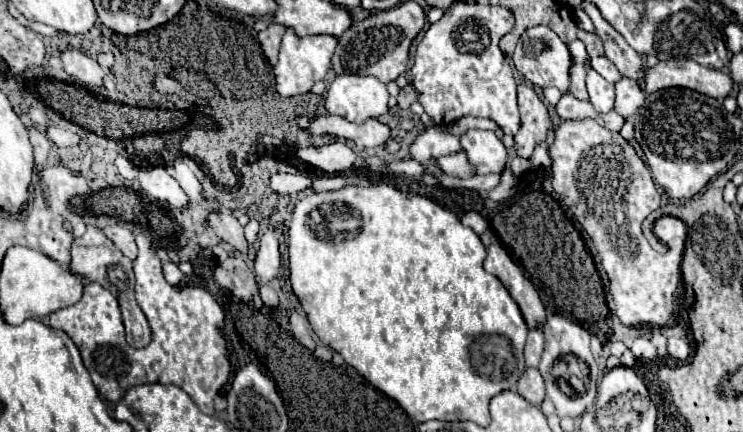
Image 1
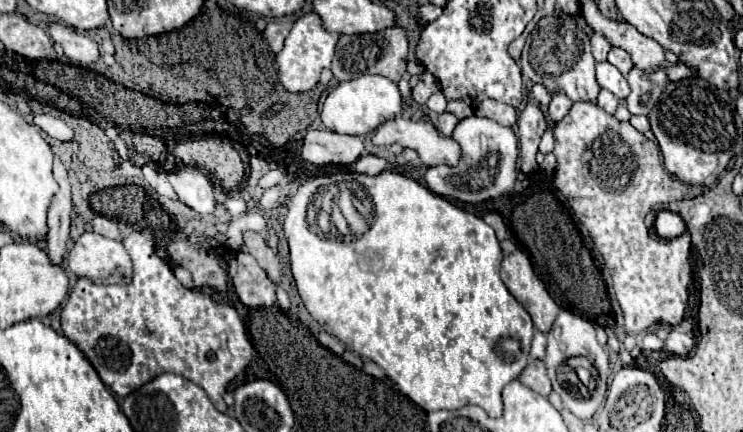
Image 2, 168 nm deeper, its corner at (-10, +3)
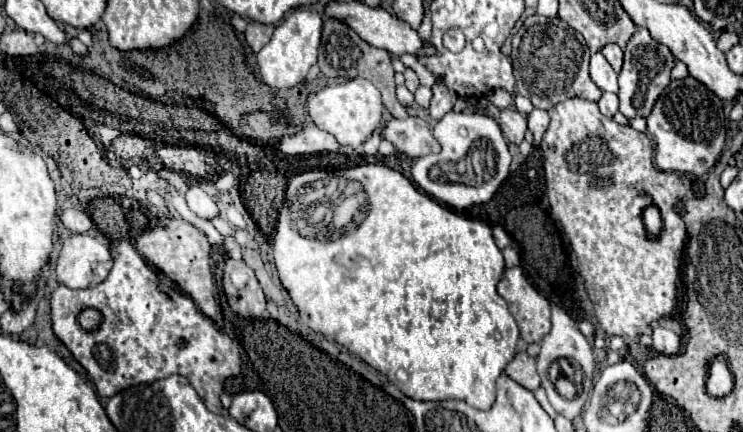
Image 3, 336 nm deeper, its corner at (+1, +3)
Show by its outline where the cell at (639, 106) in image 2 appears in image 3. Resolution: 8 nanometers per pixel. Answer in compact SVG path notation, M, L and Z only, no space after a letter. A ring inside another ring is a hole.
M636 28L636 32L632 34L632 40L628 40L624 48L624 66L618 76L620 112L626 118L634 118L634 116L646 118L652 112L652 106L658 100L660 92L664 92L664 88L670 84L670 72L674 64L676 64L676 58L668 48L664 48L664 44L652 40L646 28Z

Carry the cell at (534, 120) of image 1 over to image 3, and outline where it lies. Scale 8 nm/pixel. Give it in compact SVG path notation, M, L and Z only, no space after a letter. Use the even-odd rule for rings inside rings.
M510 108L500 110L498 124L500 124L502 134L506 136L508 142L520 144L524 140L524 134L526 134L526 116L522 116L520 112L510 110Z

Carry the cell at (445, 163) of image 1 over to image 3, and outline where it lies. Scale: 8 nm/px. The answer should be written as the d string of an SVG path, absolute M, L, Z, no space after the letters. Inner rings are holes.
M408 116L404 120L390 118L382 136L396 146L402 154L410 158L420 158L432 152L440 152L440 144L432 136L432 130L426 120L418 116Z

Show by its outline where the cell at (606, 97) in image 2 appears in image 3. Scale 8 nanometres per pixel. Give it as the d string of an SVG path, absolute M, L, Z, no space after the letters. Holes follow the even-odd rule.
M604 92L602 98L600 98L600 102L598 102L598 106L600 106L600 112L604 116L612 118L618 112L618 96L612 94L612 92Z

